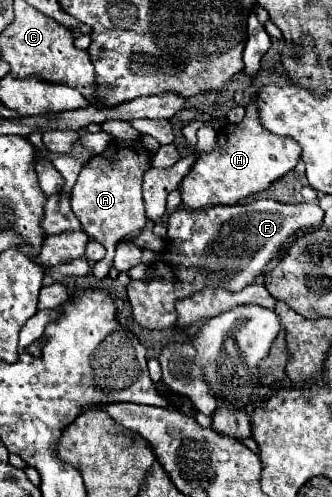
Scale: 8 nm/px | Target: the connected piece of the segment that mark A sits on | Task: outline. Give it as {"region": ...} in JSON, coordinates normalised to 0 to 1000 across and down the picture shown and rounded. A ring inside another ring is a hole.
{"region":[[[425,274],[401,282],[346,282],[328,298],[250,334],[214,386],[214,419],[238,439],[250,467],[316,495],[316,517],[277,539],[292,561],[325,555],[346,513],[346,495],[389,475],[389,467],[443,451],[425,378],[443,338],[455,338],[455,310],[437,298]],[[328,312],[328,314],[313,314]]]}

